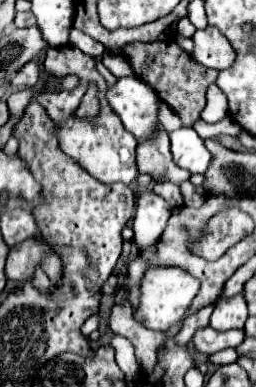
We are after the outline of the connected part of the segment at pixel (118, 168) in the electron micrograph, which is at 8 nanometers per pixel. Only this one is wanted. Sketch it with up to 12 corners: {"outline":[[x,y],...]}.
{"outline":[[99,85],[101,113],[75,119],[83,91],[37,95],[63,153],[103,183],[139,175],[137,139]]}

